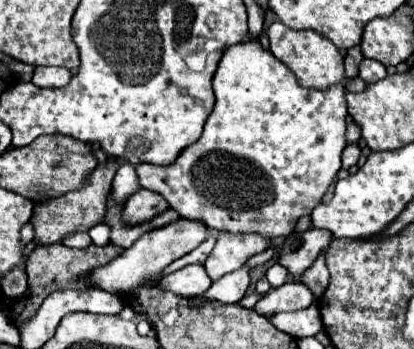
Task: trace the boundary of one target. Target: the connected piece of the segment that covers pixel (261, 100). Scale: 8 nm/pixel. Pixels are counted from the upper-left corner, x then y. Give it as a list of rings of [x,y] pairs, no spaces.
[[[251,38],[247,42],[235,44],[225,48],[223,58],[219,62],[219,68],[213,76],[213,90],[215,90],[215,108],[209,114],[203,134],[197,142],[189,144],[173,164],[169,166],[155,166],[155,164],[137,164],[135,172],[137,172],[137,180],[141,184],[141,188],[153,190],[157,194],[161,194],[169,206],[173,210],[179,212],[179,216],[183,218],[191,218],[191,220],[203,220],[209,228],[219,230],[219,232],[229,232],[229,234],[259,234],[263,238],[275,238],[275,236],[289,236],[297,224],[297,220],[301,216],[309,216],[311,210],[321,202],[321,198],[325,196],[325,192],[329,190],[331,182],[335,180],[339,168],[341,168],[341,152],[345,148],[345,118],[347,118],[347,106],[345,106],[345,88],[341,86],[329,86],[329,90],[317,90],[317,88],[303,88],[299,86],[299,82],[295,80],[293,72],[289,72],[289,68],[283,66],[283,62],[279,62],[271,50],[261,48],[257,38]]]

